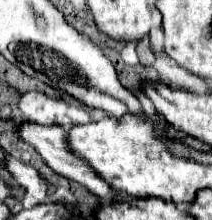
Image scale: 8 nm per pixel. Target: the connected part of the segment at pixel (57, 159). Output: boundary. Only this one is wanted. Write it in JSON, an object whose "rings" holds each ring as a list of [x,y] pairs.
{"rings":[[[25,123],[25,125],[21,125],[19,135],[21,135],[23,141],[31,143],[31,145],[37,149],[37,153],[43,157],[43,161],[45,161],[55,173],[59,173],[59,175],[63,175],[63,177],[67,177],[67,179],[71,179],[71,181],[77,181],[79,185],[87,187],[91,193],[95,193],[97,197],[101,197],[103,203],[115,203],[115,201],[119,201],[119,197],[115,195],[115,191],[111,189],[111,185],[109,185],[103,177],[99,177],[97,171],[95,171],[93,167],[89,167],[89,163],[85,163],[85,159],[81,159],[81,157],[77,157],[73,151],[69,151],[69,145],[67,145],[67,135],[69,135],[69,131],[67,131],[67,129],[63,129],[63,127],[45,127],[45,125],[35,125],[35,123]]]}

